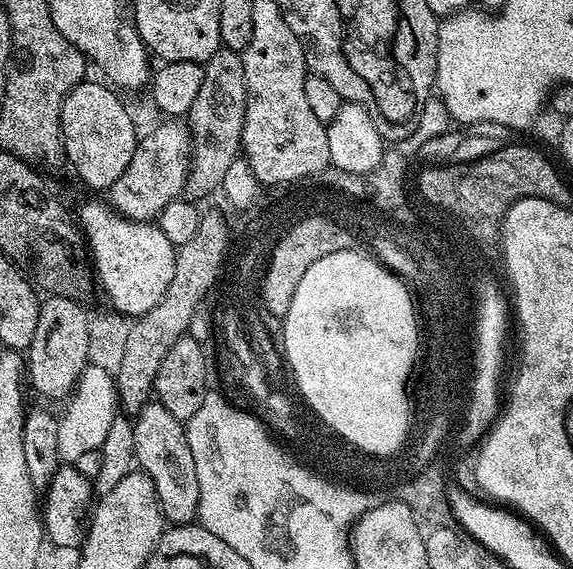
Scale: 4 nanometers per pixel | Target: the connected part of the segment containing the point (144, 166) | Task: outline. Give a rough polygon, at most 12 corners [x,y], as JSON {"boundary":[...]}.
{"boundary":[[160,122],[106,191],[136,223],[188,186],[188,124]]}

